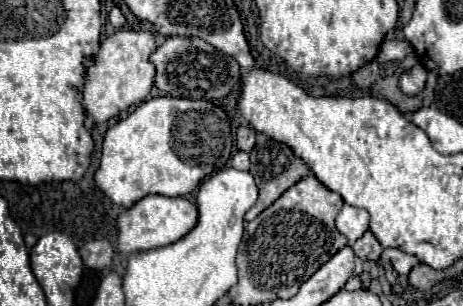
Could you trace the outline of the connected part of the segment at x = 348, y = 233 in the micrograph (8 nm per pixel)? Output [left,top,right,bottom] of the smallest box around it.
[336,204,370,244]

